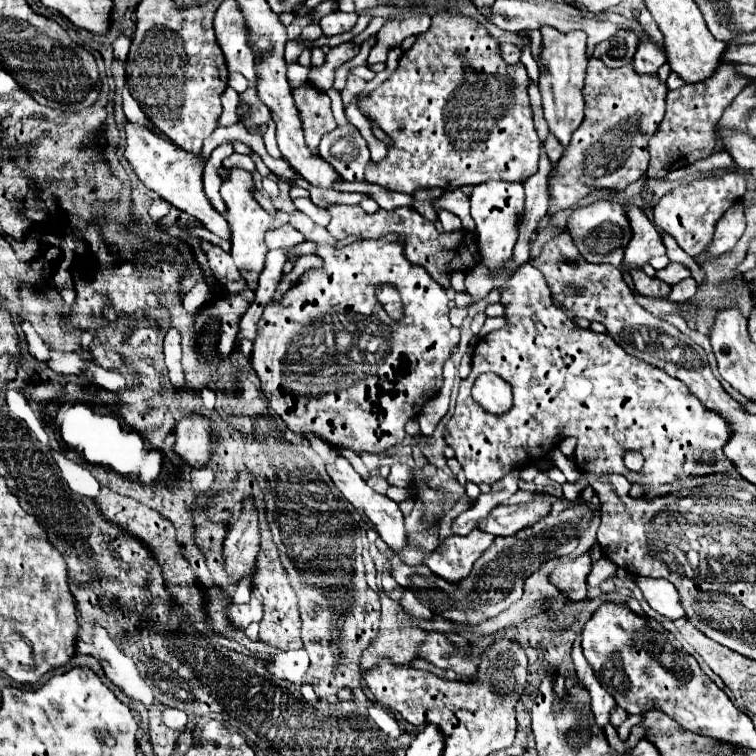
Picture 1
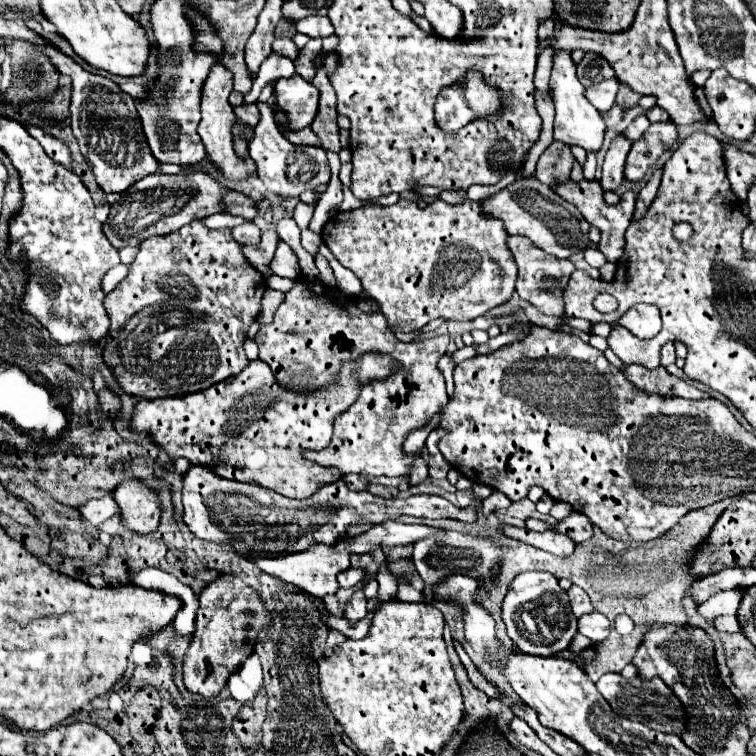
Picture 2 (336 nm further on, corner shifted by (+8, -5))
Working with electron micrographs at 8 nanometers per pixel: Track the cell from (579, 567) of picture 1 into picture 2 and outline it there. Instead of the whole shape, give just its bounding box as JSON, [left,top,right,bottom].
[501,572,577,656]

